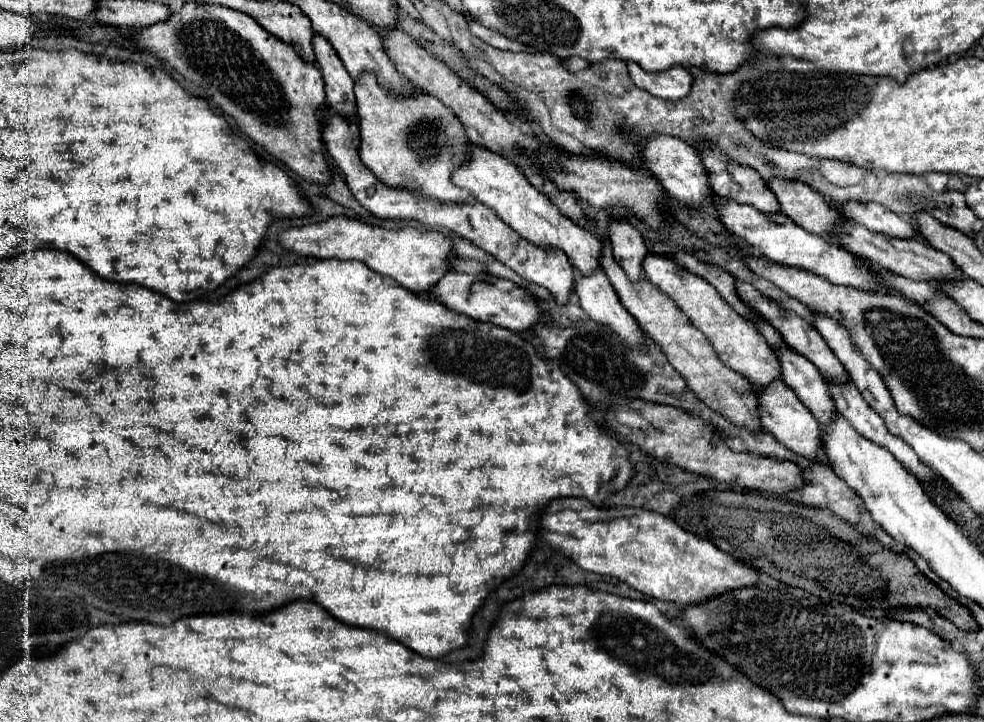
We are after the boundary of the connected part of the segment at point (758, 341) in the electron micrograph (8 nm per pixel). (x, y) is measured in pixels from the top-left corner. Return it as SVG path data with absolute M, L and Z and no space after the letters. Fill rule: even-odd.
M647 255L647 259L643 261L643 273L659 291L663 291L691 319L691 325L695 329L705 333L715 353L719 353L719 359L729 369L741 373L759 389L781 379L781 363L777 359L777 353L767 345L765 337L755 329L751 321L743 319L723 301L723 297L717 293L717 289L711 283L691 273L689 269L683 269L681 265L657 255Z

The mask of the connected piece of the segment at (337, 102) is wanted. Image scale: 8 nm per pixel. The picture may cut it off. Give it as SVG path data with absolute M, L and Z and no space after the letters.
M315 35L313 49L317 55L319 69L325 79L325 93L327 93L327 105L333 113L343 113L345 117L357 115L357 103L353 93L353 79L343 67L339 55L335 49L323 39L321 35Z

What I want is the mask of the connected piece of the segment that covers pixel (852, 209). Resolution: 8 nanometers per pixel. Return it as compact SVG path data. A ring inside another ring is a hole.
M849 201L849 203L841 203L839 207L841 207L843 215L847 215L855 223L867 227L869 231L883 233L883 235L889 235L889 237L901 237L901 239L919 237L913 223L909 223L907 219L899 217L897 213L885 209L883 205Z

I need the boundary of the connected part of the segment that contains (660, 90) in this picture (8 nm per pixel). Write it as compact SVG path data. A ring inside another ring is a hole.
M627 61L629 75L635 85L661 99L683 99L691 93L693 75L685 67L671 67L661 73L647 73L637 63Z

